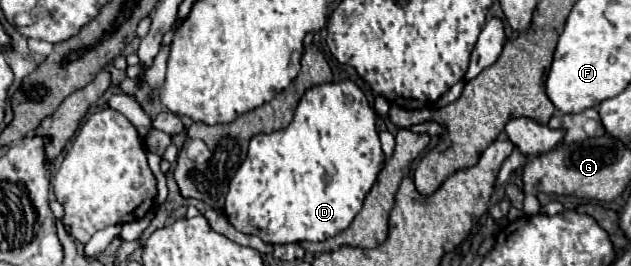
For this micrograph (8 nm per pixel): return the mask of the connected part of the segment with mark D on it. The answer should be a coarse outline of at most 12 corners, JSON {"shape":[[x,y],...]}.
{"shape":[[309,88],[223,206],[267,244],[349,228],[385,166],[365,94]]}

